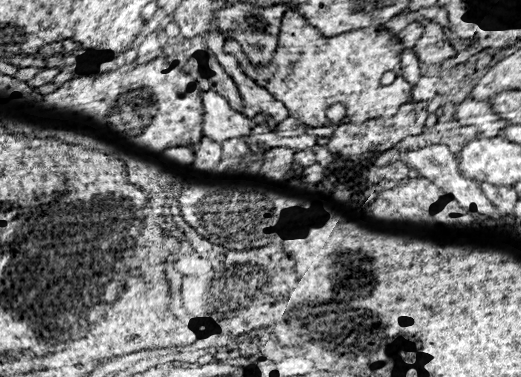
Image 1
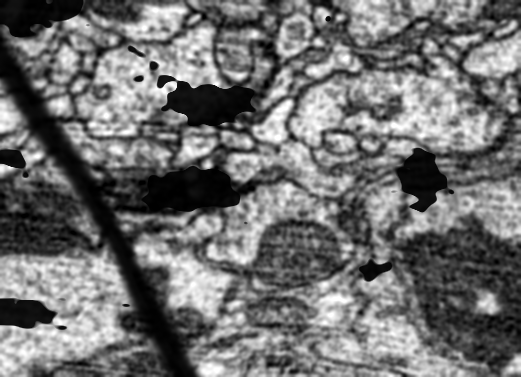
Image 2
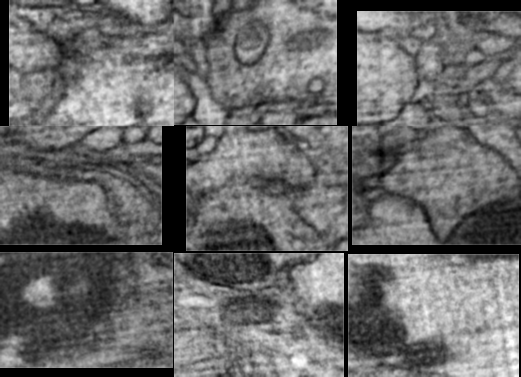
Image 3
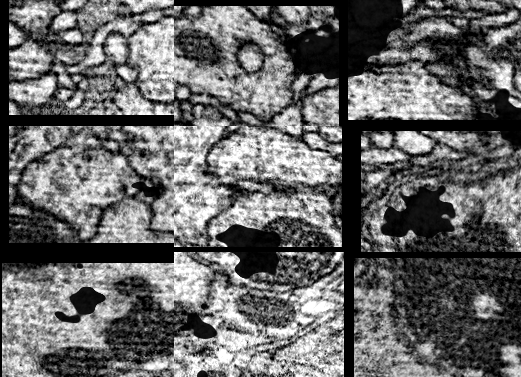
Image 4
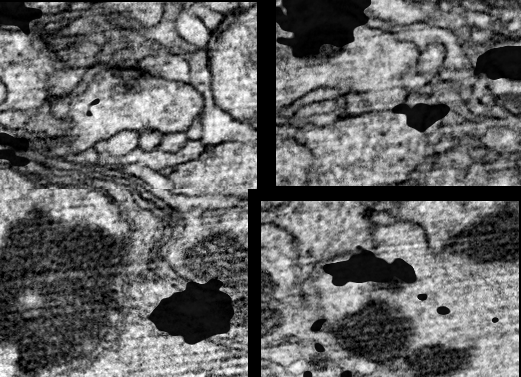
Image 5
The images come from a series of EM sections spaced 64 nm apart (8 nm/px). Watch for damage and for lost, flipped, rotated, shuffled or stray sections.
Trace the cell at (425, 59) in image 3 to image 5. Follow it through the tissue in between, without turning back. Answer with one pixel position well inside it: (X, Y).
(430, 61)

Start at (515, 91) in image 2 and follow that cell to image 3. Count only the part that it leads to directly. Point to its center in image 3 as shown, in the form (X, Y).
(32, 88)

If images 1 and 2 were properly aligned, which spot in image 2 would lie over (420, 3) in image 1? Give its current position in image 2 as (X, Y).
(83, 17)

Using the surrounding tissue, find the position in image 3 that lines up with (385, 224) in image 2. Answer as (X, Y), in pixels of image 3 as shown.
(121, 215)

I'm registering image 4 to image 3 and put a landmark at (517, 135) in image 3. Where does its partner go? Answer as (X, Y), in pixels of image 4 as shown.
(20, 141)

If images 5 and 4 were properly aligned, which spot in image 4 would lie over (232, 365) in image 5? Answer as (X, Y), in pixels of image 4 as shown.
(271, 365)

